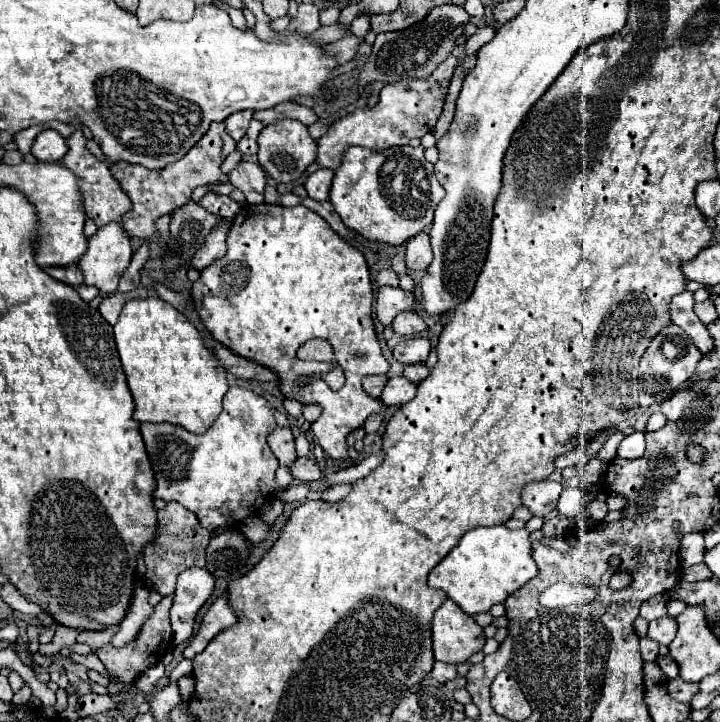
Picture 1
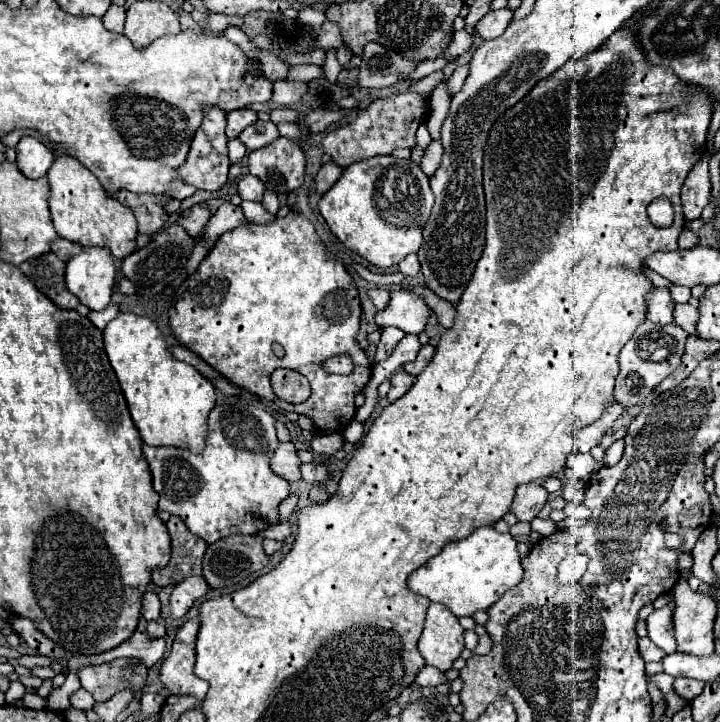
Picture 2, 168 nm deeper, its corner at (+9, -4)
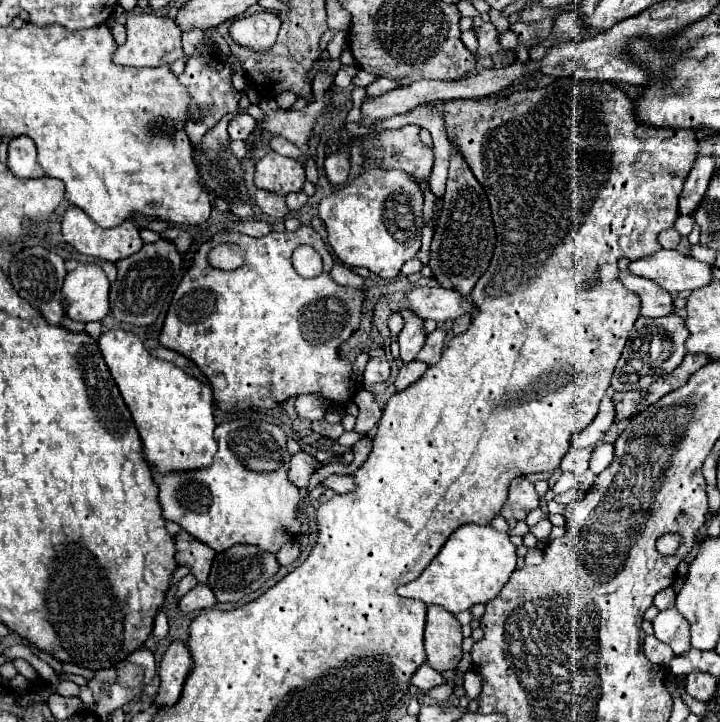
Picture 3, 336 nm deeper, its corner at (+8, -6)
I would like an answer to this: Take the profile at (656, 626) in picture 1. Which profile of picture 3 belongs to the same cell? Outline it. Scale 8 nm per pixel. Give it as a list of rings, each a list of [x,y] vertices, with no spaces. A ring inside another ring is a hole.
[[[676,608],[662,610],[652,624],[654,636],[660,642],[666,642],[676,656],[690,650],[690,624]]]

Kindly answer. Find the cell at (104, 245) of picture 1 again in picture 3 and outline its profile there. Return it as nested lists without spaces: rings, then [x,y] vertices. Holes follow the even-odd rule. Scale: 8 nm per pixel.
[[[78,264],[62,286],[66,316],[74,322],[100,322],[110,310],[108,290],[110,282],[98,264]]]

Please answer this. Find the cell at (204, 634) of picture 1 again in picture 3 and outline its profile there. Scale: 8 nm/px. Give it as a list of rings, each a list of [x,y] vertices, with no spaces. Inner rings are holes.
[[[172,642],[160,662],[160,688],[154,706],[172,706],[180,694],[184,680],[192,668],[192,658],[182,642]]]

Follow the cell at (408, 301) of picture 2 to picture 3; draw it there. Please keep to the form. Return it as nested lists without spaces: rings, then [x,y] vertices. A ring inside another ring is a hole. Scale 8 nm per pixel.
[[[422,286],[408,292],[408,306],[422,320],[432,318],[436,322],[456,320],[464,314],[474,314],[476,306],[468,298],[460,298],[460,294],[452,288],[442,286]]]

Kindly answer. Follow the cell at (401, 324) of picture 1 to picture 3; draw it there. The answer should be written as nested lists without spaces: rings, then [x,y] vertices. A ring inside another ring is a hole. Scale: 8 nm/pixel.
[[[372,358],[366,364],[364,370],[364,386],[370,388],[376,382],[384,382],[390,376],[390,368],[388,368],[388,360],[386,358]]]

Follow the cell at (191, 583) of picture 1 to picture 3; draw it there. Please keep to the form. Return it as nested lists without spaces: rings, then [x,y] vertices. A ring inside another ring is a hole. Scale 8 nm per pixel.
[[[198,584],[186,596],[180,598],[180,610],[182,612],[194,612],[194,610],[212,608],[214,604],[216,604],[216,596],[206,584]]]

